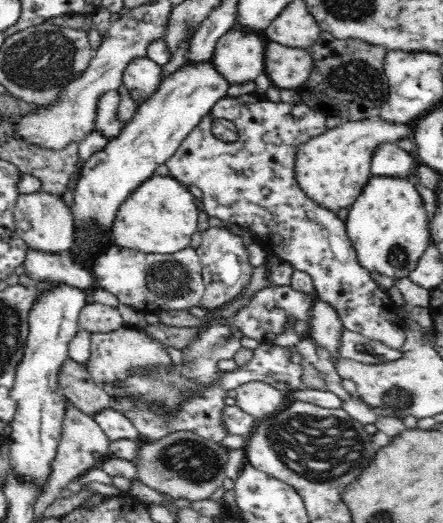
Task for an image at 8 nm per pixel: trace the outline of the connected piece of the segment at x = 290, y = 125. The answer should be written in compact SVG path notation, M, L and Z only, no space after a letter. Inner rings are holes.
M254 92L222 97L213 106L212 114L201 119L164 164L168 167L170 176L185 185L201 189L201 204L209 217L253 231L254 243L261 246L267 254L277 255L293 263L295 270L310 274L314 284L313 294L336 311L345 331L355 332L401 350L405 342L405 326L404 321L396 315L398 306L389 298L387 291L375 283L371 273L358 264L356 252L346 233L345 221L333 209L310 199L296 179L295 162L299 147L327 130L327 115L329 114L310 108L302 102L289 106L287 102L270 102ZM215 119L233 122L237 127L237 140L225 142L217 139L211 131L212 120Z

